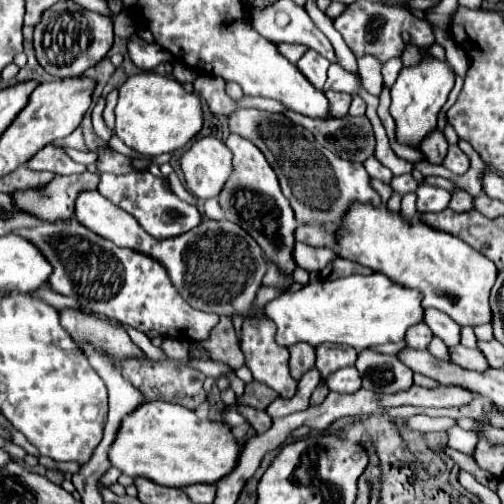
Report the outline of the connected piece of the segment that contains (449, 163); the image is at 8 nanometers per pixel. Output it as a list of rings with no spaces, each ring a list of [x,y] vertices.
[[[453,145],[453,147],[449,147],[449,153],[447,153],[443,165],[453,173],[463,175],[469,169],[469,157],[457,145]]]

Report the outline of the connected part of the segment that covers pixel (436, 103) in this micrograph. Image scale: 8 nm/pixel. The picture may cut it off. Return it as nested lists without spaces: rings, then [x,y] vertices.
[[[423,57],[423,61],[415,67],[401,69],[395,85],[391,87],[391,115],[395,119],[397,141],[407,147],[419,147],[421,141],[433,133],[437,127],[437,115],[447,103],[447,97],[453,89],[455,75],[453,69],[445,61],[437,61],[433,57]]]

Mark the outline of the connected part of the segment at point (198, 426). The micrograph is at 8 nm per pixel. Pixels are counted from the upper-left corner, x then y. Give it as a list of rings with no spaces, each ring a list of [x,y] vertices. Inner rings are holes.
[[[147,401],[127,415],[109,449],[109,459],[121,473],[129,477],[149,477],[165,487],[217,483],[237,467],[239,455],[241,445],[229,425],[199,419],[191,409],[165,401]]]

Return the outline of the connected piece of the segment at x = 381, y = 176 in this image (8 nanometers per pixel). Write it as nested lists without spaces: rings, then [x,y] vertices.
[[[369,157],[365,163],[365,169],[367,169],[367,173],[369,173],[369,177],[373,177],[373,179],[379,179],[379,181],[383,181],[383,183],[391,183],[391,179],[393,179],[393,173],[387,169],[387,167],[383,167],[375,157]]]

